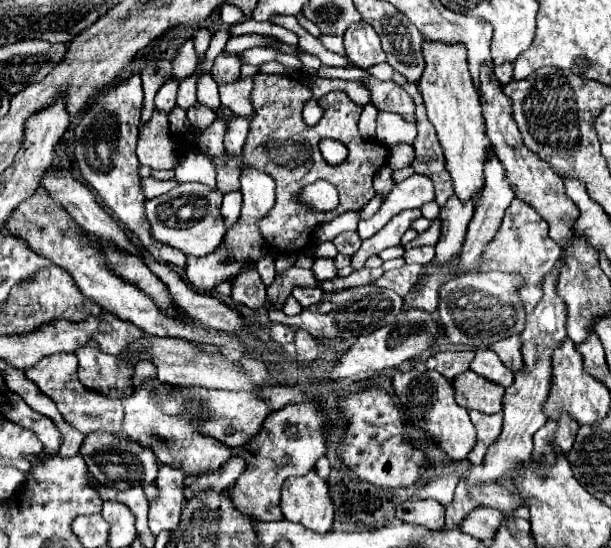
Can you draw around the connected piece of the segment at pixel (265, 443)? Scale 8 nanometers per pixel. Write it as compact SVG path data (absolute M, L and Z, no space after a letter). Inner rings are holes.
M302 400L272 412L264 420L256 436L252 436L242 446L230 448L232 456L240 456L246 460L246 470L238 476L238 480L230 488L230 500L234 508L258 522L282 520L284 518L284 514L280 512L282 484L290 476L308 474L314 462L322 454L326 454L328 444L324 442L322 428L324 428L324 418L320 414L320 408L312 404L312 400ZM284 456L292 456L292 464L284 464Z

